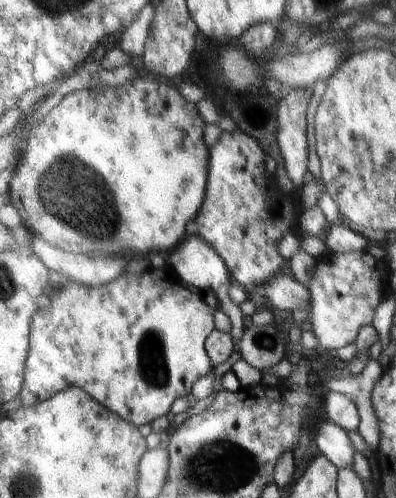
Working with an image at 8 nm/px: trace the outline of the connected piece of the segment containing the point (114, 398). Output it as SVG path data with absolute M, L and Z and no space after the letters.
M144 272L144 274L122 274L120 278L116 278L110 284L104 284L100 288L86 288L86 286L78 286L70 281L64 288L60 288L52 300L50 306L46 306L44 310L40 310L40 314L36 314L36 322L32 322L32 336L30 336L30 349L28 350L28 382L26 382L26 362L24 372L24 394L19 394L22 407L29 407L49 398L52 398L56 393L60 393L70 386L78 386L82 390L86 390L88 394L101 407L106 407L108 410L117 414L121 419L131 422L137 427L142 424L151 424L160 418L160 416L169 415L173 401L176 399L187 397L193 384L204 374L212 371L212 363L208 358L205 349L205 340L207 336L215 329L213 314L218 310L218 300L216 292L212 289L201 289L195 286L189 286L180 279L156 278L154 272Z

